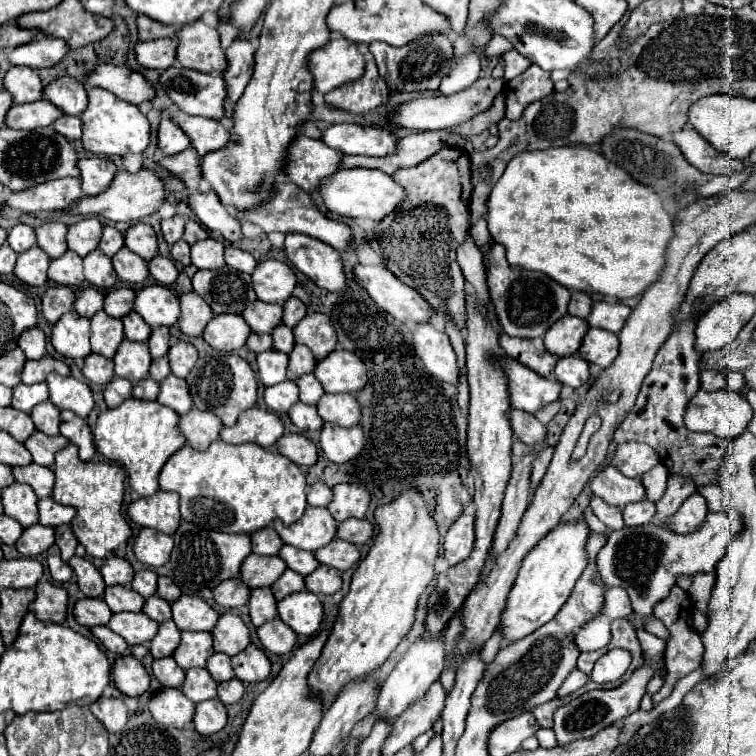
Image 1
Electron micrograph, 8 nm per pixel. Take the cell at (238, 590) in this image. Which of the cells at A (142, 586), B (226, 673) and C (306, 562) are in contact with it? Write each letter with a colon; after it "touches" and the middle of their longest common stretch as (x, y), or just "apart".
A: apart
B: apart
C: apart

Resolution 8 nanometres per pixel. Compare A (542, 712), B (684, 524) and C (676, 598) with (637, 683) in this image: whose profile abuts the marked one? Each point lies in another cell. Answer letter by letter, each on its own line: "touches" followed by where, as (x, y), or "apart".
A: touches (552, 715)
B: apart
C: touches (665, 649)

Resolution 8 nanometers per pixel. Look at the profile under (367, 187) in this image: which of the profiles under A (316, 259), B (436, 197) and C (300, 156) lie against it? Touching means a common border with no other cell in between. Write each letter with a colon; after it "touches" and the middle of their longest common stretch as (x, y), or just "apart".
A: apart
B: touches (400, 202)
C: touches (327, 177)

